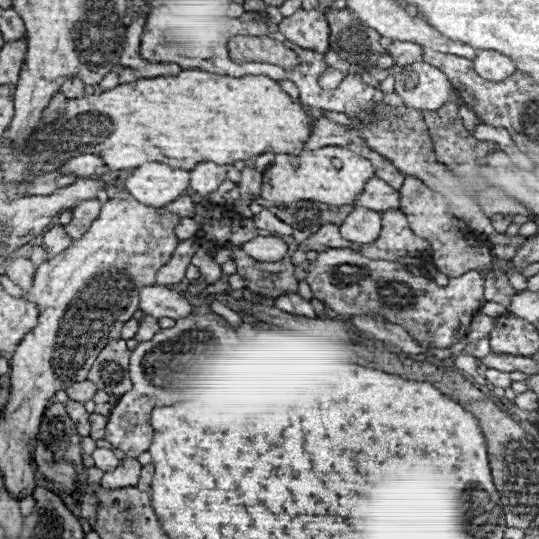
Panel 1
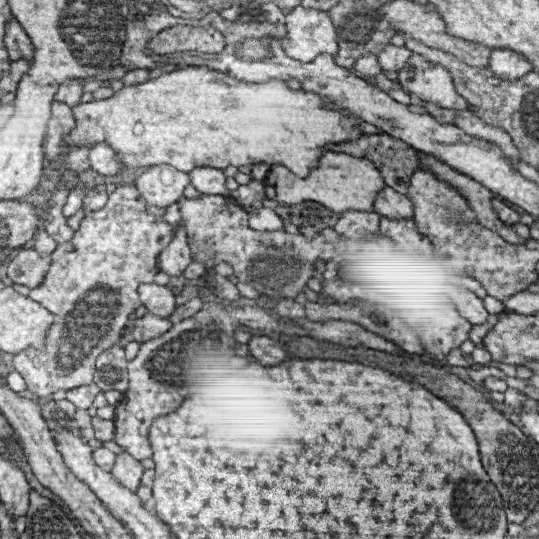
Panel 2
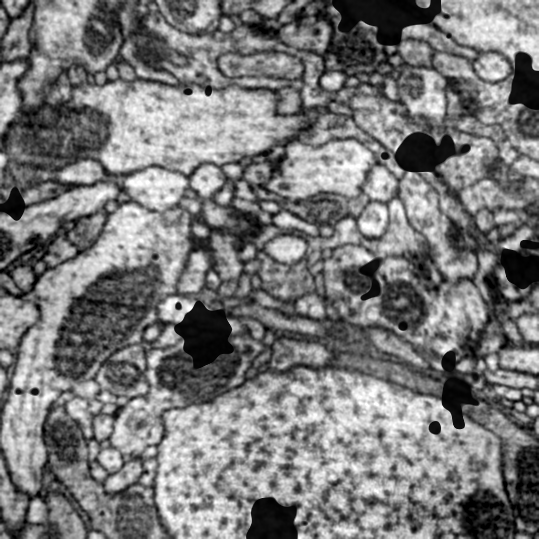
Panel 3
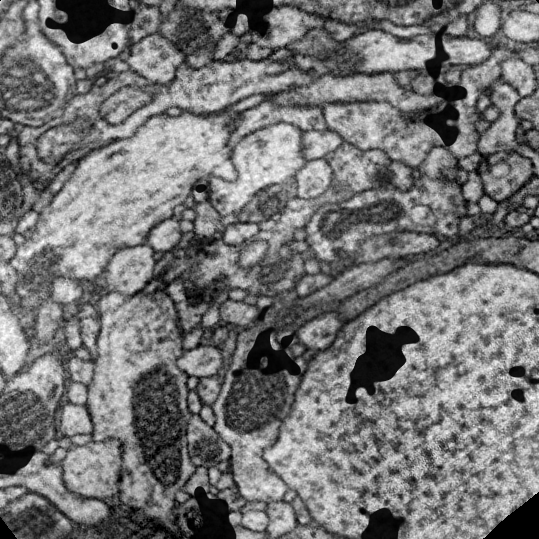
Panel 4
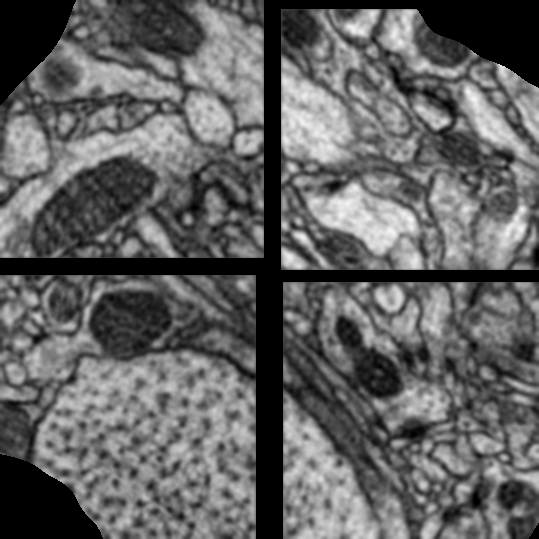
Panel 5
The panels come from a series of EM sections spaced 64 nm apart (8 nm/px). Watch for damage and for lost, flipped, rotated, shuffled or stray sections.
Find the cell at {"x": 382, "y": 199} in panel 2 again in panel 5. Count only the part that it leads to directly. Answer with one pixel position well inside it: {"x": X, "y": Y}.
{"x": 409, "y": 261}

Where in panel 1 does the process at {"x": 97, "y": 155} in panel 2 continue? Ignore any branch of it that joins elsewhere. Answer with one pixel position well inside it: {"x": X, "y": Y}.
{"x": 88, "y": 165}

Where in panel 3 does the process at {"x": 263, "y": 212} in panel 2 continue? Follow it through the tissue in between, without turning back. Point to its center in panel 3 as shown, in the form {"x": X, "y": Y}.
{"x": 285, "y": 219}

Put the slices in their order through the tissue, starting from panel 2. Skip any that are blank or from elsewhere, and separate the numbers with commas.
2, 4, 1, 3, 5

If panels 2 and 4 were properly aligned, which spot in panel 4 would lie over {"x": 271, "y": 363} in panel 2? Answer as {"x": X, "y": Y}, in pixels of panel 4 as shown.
{"x": 328, "y": 343}

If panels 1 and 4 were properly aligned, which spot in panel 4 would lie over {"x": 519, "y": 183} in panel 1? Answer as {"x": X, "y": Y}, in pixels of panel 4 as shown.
{"x": 414, "y": 48}

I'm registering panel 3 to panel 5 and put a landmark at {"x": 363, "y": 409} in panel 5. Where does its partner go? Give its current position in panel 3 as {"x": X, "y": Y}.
{"x": 412, "y": 349}

